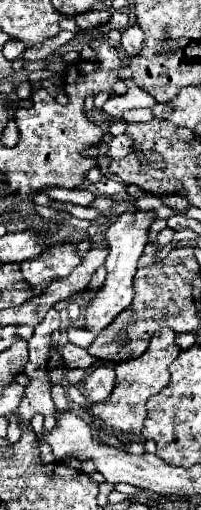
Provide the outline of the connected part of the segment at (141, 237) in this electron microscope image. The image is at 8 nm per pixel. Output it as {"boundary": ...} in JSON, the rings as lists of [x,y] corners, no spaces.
{"boundary":[[[125,212],[123,216],[119,216],[107,230],[107,246],[109,246],[109,256],[105,260],[105,268],[107,268],[107,280],[105,284],[95,292],[95,296],[89,300],[87,310],[85,310],[85,324],[83,328],[87,332],[99,334],[107,324],[111,324],[111,320],[125,310],[135,292],[133,292],[133,277],[136,274],[139,258],[143,253],[147,240],[147,230],[151,226],[151,222],[155,220],[155,216],[151,212]]]}

